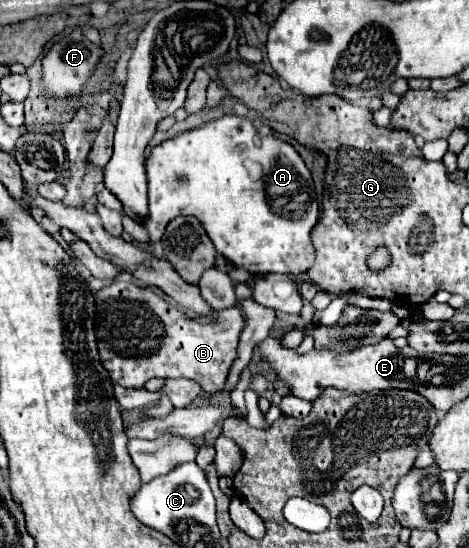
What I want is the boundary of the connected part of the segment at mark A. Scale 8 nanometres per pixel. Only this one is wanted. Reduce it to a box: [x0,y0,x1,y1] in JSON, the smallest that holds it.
[144,115,320,275]

